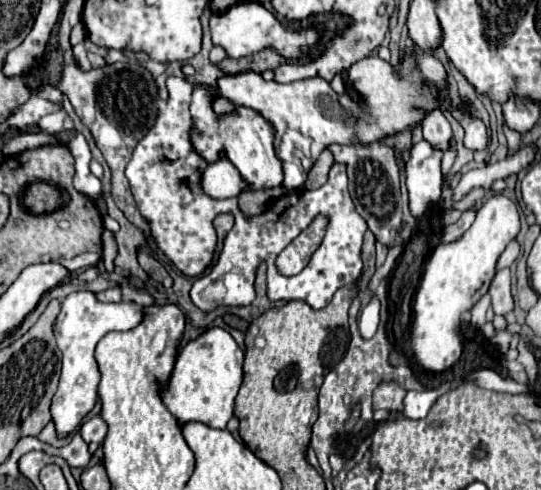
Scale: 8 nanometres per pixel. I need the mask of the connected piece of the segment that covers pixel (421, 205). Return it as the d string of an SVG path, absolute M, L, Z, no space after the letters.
M421 139L409 151L407 159L407 191L409 191L409 209L419 217L431 203L441 197L441 159L443 151L435 149L429 141Z

